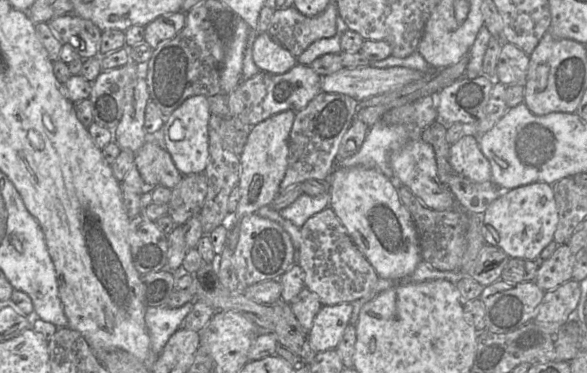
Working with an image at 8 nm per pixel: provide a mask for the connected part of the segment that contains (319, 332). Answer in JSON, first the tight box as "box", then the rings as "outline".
{"box":[309,302,353,352],"outline":[[[350,302],[322,305],[309,331],[309,342],[315,352],[337,347],[350,323],[352,312],[353,305]]]}

